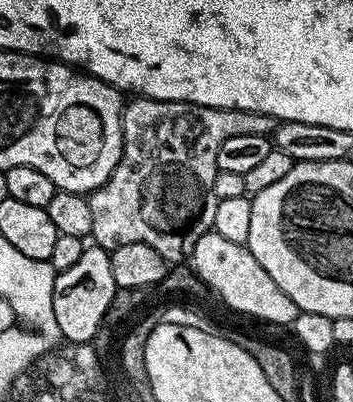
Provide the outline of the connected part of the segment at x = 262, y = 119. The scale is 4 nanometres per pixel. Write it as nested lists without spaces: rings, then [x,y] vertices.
[[[133,97],[124,104],[121,112],[121,156],[107,181],[103,186],[97,188],[88,196],[91,205],[91,229],[93,230],[91,239],[98,247],[104,247],[106,251],[111,252],[119,249],[119,245],[131,245],[132,243],[142,243],[151,245],[155,253],[159,253],[171,265],[180,264],[192,256],[195,249],[195,241],[199,237],[206,235],[215,221],[215,205],[217,198],[213,192],[215,177],[217,176],[217,154],[219,145],[227,141],[227,137],[239,137],[239,133],[259,133],[260,135],[269,135],[274,130],[275,120],[271,115],[260,115],[254,111],[236,111],[226,107],[208,107],[198,103],[184,103],[183,101],[167,101],[166,99],[147,99],[144,97]]]

